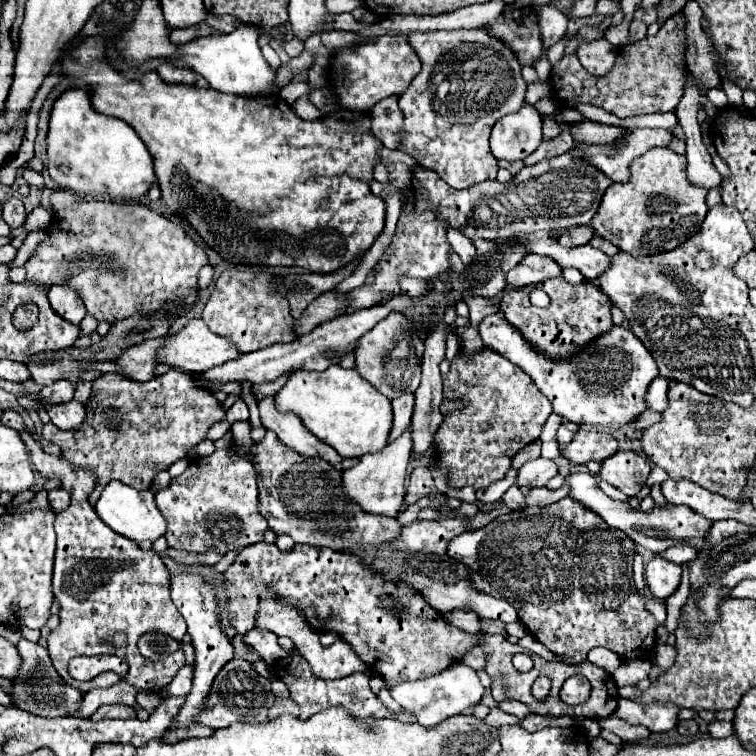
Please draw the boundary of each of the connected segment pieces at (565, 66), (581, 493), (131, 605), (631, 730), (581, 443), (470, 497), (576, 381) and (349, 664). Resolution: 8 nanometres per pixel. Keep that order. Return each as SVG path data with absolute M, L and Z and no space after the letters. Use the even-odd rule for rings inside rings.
M677 14L677 20L667 20L665 26L655 36L645 36L635 44L621 48L617 54L615 66L605 76L591 76L581 68L575 54L563 56L551 68L551 84L563 108L577 108L579 104L599 106L619 118L653 114L653 112L671 112L681 100L685 78L681 72L681 56L685 52L687 40L683 36L683 14Z
M577 472L577 474L567 474L565 476L565 486L569 486L569 496L573 500L577 500L581 506L589 508L591 512L595 512L597 516L601 516L611 528L619 528L623 530L635 544L647 548L649 552L663 552L669 546L673 546L677 540L681 538L689 538L693 542L693 546L697 550L703 548L703 538L707 536L709 528L711 528L711 520L691 512L687 506L669 506L669 508L659 508L655 506L651 512L641 512L641 510L633 510L627 502L609 498L599 486L597 486L597 478L589 472Z
M29 430L19 432L21 440L25 442L25 446L31 450L31 461L33 468L38 471L46 479L59 479L60 487L67 488L71 494L71 504L67 510L61 510L57 514L55 520L55 532L57 532L57 552L55 552L55 568L53 568L53 594L55 600L59 602L59 626L55 630L51 630L51 634L47 636L47 650L49 656L53 660L55 670L59 672L59 676L73 688L77 688L79 692L89 692L93 688L107 688L111 684L115 684L115 672L101 672L99 676L95 676L93 680L87 682L79 682L75 678L69 676L69 660L75 656L105 656L105 654L115 654L119 658L123 658L129 666L129 672L125 676L125 680L129 684L133 684L139 690L149 690L149 692L159 692L161 688L165 688L165 684L171 682L171 678L175 676L175 672L185 665L185 656L181 651L174 652L161 660L152 662L145 660L139 650L137 650L137 640L145 634L145 632L163 632L167 636L171 636L173 640L181 642L185 632L187 632L187 624L183 620L183 616L177 612L177 608L171 602L169 596L169 570L167 566L161 564L161 558L153 552L153 550L141 550L137 542L125 538L125 536L117 536L93 510L93 506L89 504L89 494L95 486L95 476L93 472L87 470L77 470L75 466L71 466L62 456L52 456L45 453L41 445L35 442L35 438L31 436ZM117 632L125 632L127 634L127 646L125 648L113 648L107 640Z
M615 714L613 716L609 716L609 718L601 718L601 720L597 720L599 722L599 726L601 728L605 728L605 730L609 730L609 732L613 732L613 734L617 734L623 742L633 742L633 740L641 740L641 738L647 738L651 732L645 728L645 726L635 726L635 724L627 724L625 720L621 720L621 718L617 718Z
M581 428L567 448L561 450L561 456L575 464L585 464L589 460L603 462L619 450L619 440L609 432L597 432Z
M465 486L461 489L451 488L446 491L446 494L449 498L459 498L469 503L476 502L475 490L471 486Z
M499 314L483 318L477 330L485 348L501 354L531 376L535 386L553 404L555 414L579 426L625 426L645 410L643 396L651 380L659 374L651 352L625 326L613 326L609 332L597 336L585 344L583 350L567 358L549 358L541 354L541 350L533 348L533 344L529 344L521 332Z
M267 588L259 598L259 612L257 612L257 618L255 618L255 628L269 630L277 636L291 638L295 642L295 648L301 650L301 654L309 662L311 670L323 680L343 678L343 676L349 676L353 672L367 672L369 670L369 666L357 656L357 652L353 652L353 648L345 640L339 640L331 646L323 646L319 642L319 634L309 626L305 616L301 616L301 610L297 610L291 604L283 602L283 596L275 596L275 592L271 588Z

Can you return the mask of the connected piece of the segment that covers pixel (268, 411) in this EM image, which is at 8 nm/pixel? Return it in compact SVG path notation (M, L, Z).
M265 396L259 400L259 414L263 426L267 430L273 430L279 440L283 440L283 444L301 452L301 456L319 456L341 470L343 458L329 444L317 440L317 436L313 436L305 424L301 424L301 418L297 414L279 412L275 406L275 396Z

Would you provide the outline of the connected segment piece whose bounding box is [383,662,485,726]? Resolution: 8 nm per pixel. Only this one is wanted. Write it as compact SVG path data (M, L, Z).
M457 662L433 676L427 676L425 680L417 680L417 682L401 682L401 684L393 684L389 680L385 680L385 688L391 692L391 696L409 712L413 712L417 716L417 722L423 726L435 726L455 714L461 714L469 708L473 708L475 704L479 704L485 688L477 676L477 672L469 666L465 666L463 662Z

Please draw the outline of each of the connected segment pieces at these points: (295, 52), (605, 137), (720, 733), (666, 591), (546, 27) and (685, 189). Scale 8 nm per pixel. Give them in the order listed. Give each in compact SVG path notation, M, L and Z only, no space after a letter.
M289 38L289 40L283 42L283 48L293 58L293 56L299 56L303 52L303 44L305 42L301 42L301 38Z
M583 120L571 126L573 138L577 142L587 142L587 144L613 144L623 132L625 132L623 126L607 126L591 120Z
M715 720L715 722L709 724L709 732L711 732L711 736L715 736L715 738L727 738L727 736L731 736L735 730L733 730L733 724L731 724L731 722L719 722L719 720Z
M653 554L653 558L645 566L645 578L651 594L655 598L669 598L681 580L681 566L673 564L659 554Z
M535 6L537 24L541 28L543 44L549 48L567 34L567 16L551 6Z
M651 148L631 164L631 178L625 184L611 184L591 220L595 232L631 256L669 252L695 236L705 220L707 188L687 178L685 156L669 148Z

